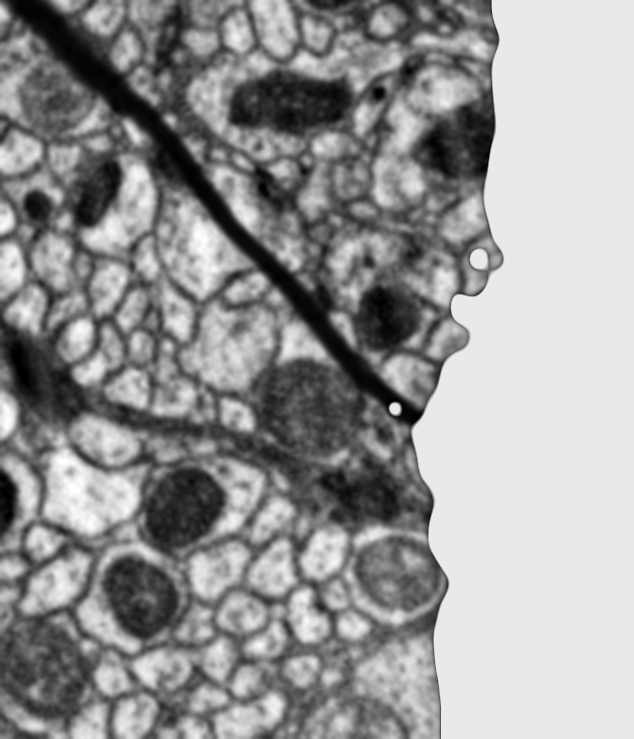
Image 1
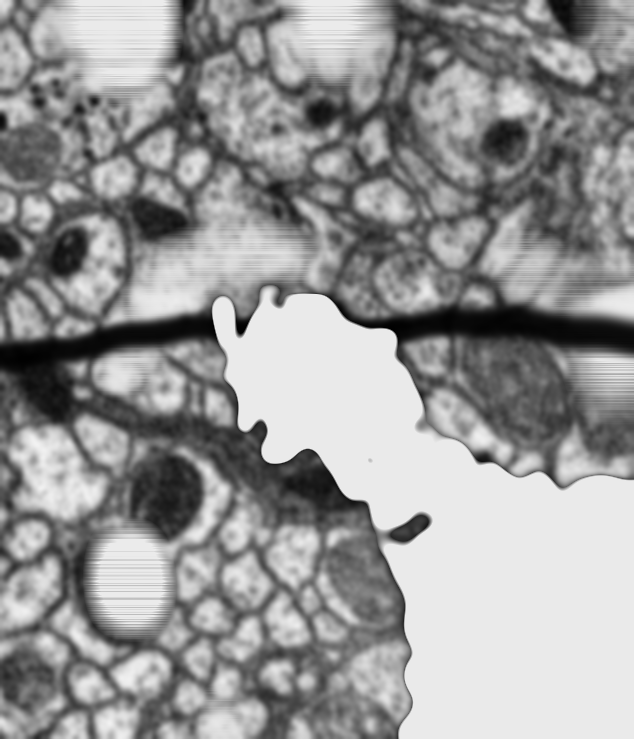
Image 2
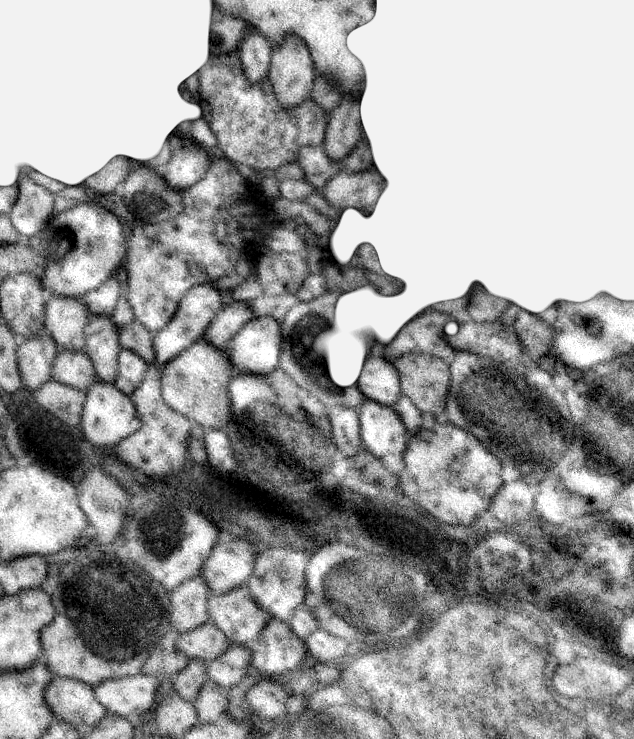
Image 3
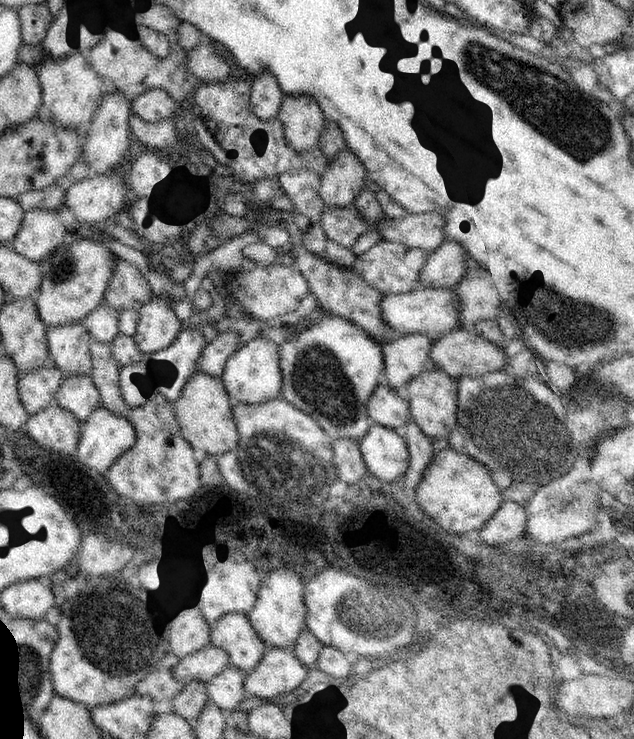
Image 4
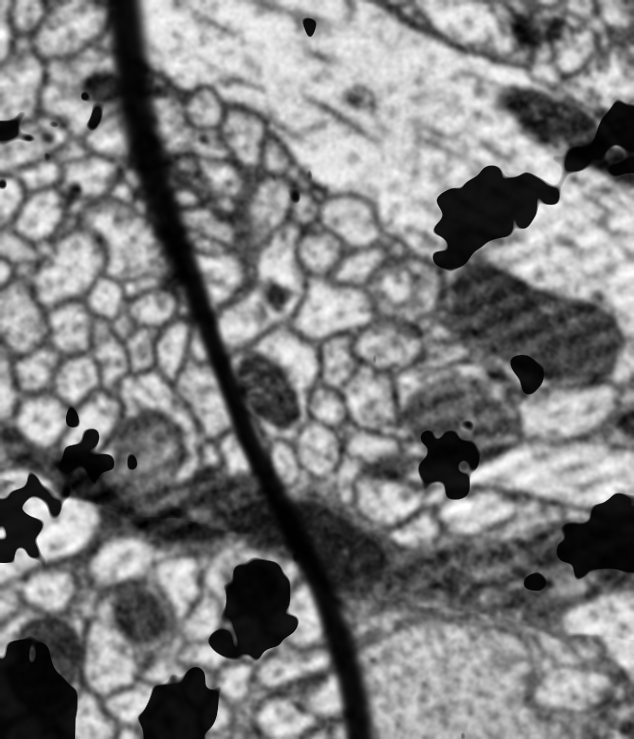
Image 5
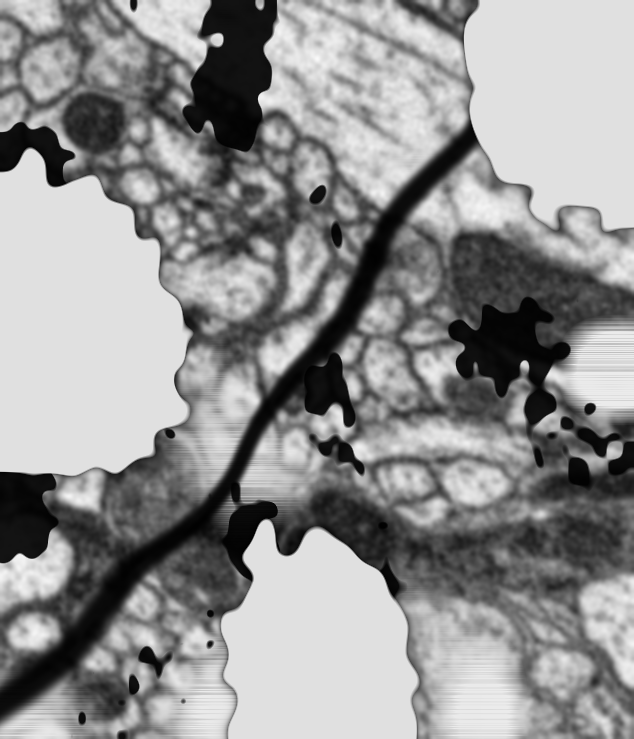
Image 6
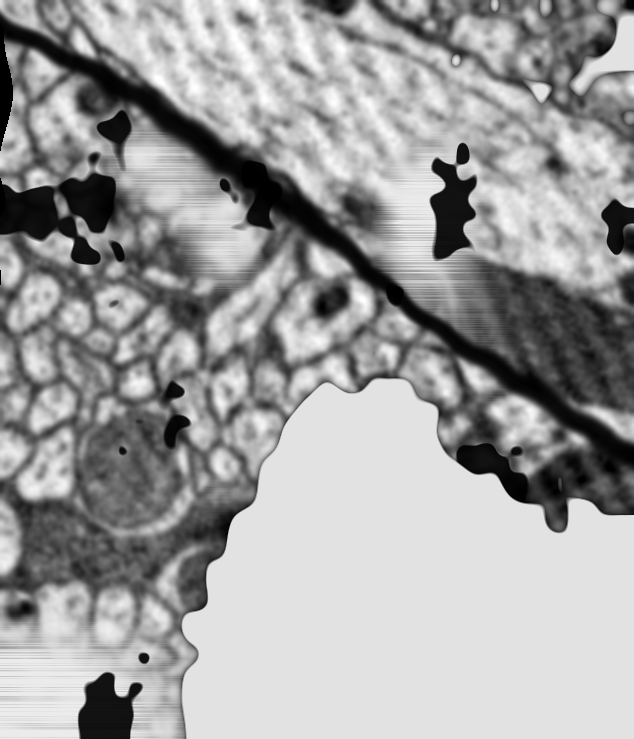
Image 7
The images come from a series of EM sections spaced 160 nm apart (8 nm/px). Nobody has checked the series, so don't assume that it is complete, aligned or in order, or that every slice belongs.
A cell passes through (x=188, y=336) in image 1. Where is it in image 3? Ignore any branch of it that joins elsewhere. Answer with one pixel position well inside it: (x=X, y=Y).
(x=134, y=337)

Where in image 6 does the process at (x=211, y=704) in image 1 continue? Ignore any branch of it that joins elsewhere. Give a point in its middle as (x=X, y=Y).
(x=103, y=706)

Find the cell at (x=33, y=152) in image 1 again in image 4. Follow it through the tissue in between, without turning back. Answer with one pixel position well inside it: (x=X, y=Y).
(x=2, y=218)

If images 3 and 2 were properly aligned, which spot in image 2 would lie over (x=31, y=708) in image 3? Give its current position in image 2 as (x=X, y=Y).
(x=31, y=700)

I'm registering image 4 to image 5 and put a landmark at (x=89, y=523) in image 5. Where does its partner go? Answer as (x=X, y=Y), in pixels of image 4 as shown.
(x=58, y=544)

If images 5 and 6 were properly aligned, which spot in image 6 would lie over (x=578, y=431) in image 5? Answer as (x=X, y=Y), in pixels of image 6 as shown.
(x=594, y=422)

